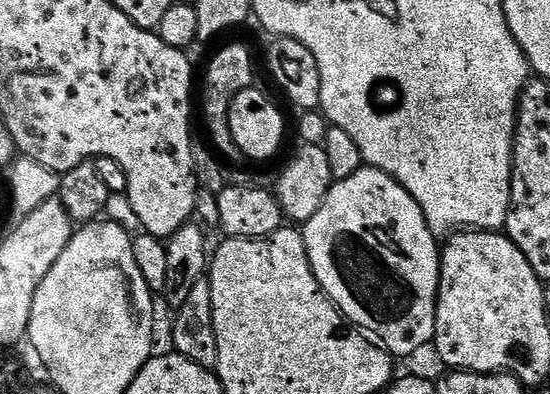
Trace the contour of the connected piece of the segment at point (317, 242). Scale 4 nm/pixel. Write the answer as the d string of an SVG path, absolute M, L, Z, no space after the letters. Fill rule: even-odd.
M364 166L357 174L334 181L321 210L305 221L301 231L321 290L351 323L380 341L392 357L411 356L434 341L441 244L429 230L419 203L392 176Z

